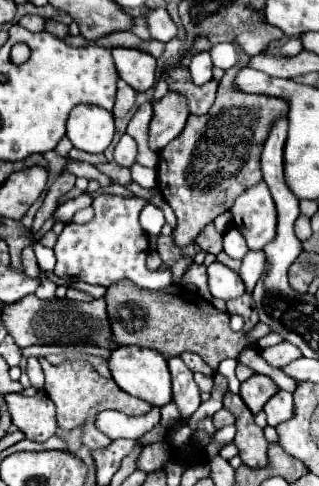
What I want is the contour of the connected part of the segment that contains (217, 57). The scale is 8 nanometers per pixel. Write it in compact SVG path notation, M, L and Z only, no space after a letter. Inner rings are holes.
M220 43L220 45L214 45L210 49L210 55L212 55L212 63L216 67L222 67L224 71L230 69L230 67L246 67L248 61L250 61L250 55L236 49L232 43Z

